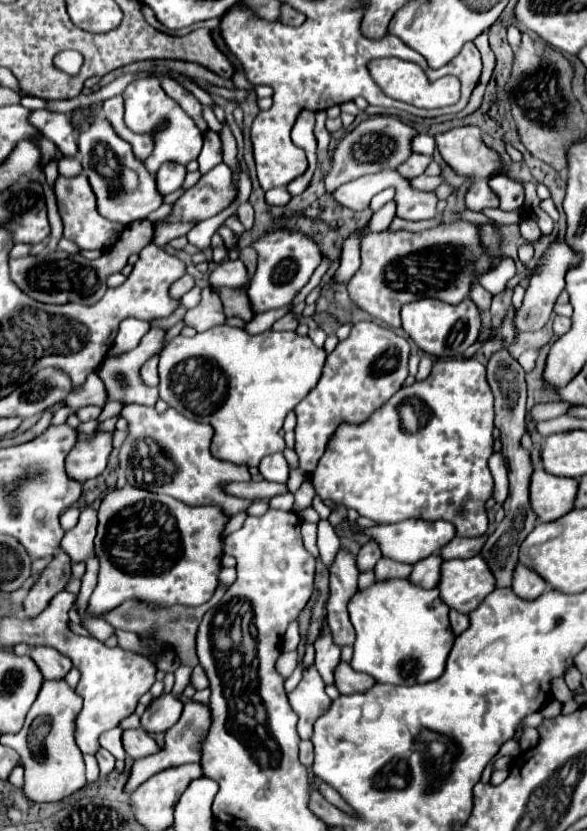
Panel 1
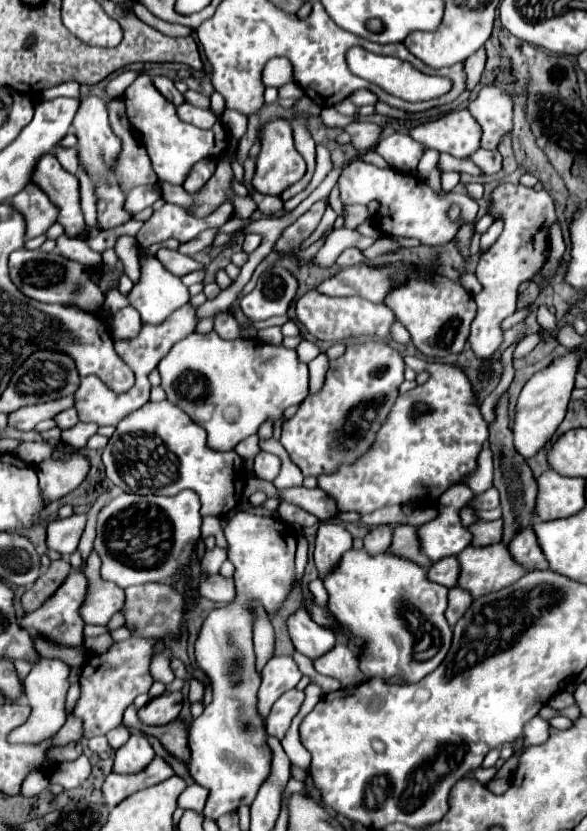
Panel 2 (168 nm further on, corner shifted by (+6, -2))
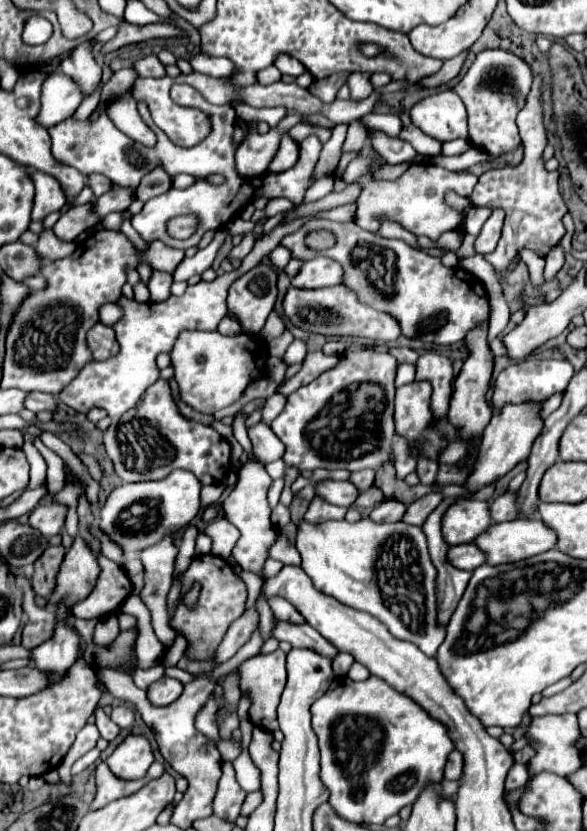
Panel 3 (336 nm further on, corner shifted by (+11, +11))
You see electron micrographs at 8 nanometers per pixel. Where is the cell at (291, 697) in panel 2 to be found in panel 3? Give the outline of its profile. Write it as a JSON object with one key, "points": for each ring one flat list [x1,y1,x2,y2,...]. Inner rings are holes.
{"points":[[275,650,271,654,257,654,239,666,239,674,241,674,239,686,241,690,247,690,251,698,251,708,249,708,251,722,255,726,265,726,269,732,275,732,279,728,277,726,277,704,279,704,279,696,285,688,285,678,287,678,285,654,281,650]]}

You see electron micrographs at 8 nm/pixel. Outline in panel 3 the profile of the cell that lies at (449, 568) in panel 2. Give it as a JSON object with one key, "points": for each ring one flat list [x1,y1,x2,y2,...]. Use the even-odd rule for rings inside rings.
{"points":[[461,544,461,546,449,548,447,560,449,560,449,564,457,566,459,570,473,572,477,566,481,566,485,562,485,556,475,544]]}

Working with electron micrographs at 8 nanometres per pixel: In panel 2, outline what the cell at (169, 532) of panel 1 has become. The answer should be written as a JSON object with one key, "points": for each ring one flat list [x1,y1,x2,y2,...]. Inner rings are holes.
{"points":[[194,491,174,497,120,493,98,515,94,549,102,557,102,579,126,589,146,581,168,581,176,571,184,573,192,547,200,539,200,501]]}

